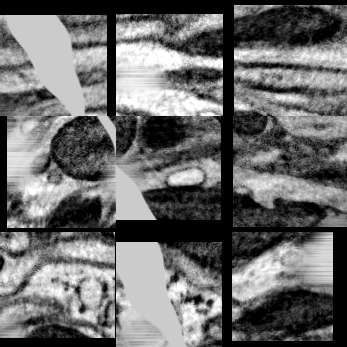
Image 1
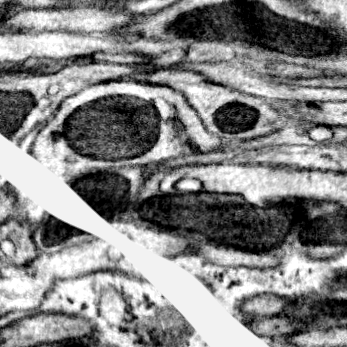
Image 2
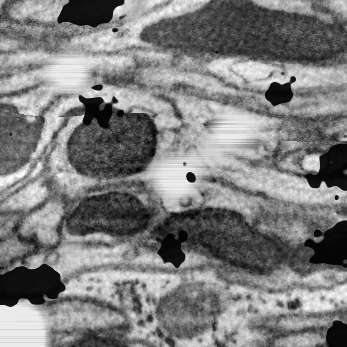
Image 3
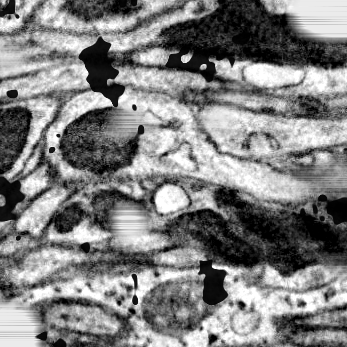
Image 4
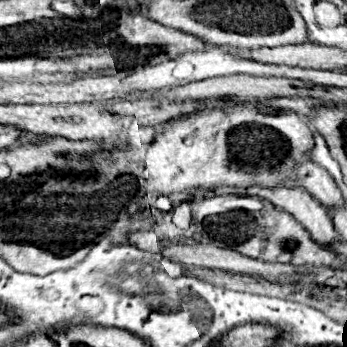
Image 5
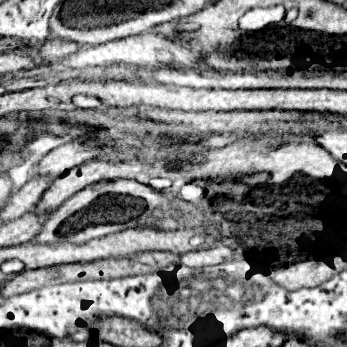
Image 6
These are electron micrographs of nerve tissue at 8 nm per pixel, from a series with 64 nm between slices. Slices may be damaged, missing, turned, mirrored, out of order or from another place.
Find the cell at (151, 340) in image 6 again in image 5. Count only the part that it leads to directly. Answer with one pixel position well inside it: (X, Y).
(247, 339)

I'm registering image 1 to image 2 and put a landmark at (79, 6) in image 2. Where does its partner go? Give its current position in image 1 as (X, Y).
(87, 19)

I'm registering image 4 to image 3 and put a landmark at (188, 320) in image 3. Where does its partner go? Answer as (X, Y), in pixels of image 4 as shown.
(175, 318)

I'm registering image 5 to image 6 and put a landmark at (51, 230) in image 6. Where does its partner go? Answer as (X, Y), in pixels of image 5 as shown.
(305, 249)

